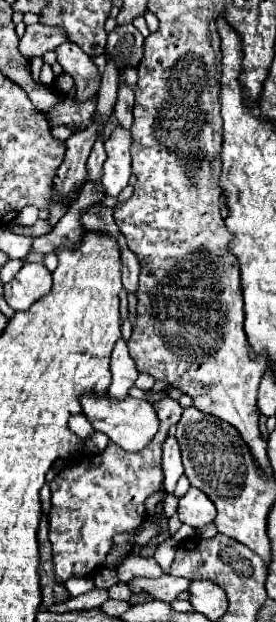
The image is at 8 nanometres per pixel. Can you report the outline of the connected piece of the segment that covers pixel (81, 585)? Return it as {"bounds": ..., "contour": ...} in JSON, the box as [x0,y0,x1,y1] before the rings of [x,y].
{"bounds":[66,577,94,597],"contour":[[[72,577],[72,579],[66,581],[66,589],[68,589],[68,593],[72,597],[76,597],[76,595],[82,595],[86,591],[92,591],[94,583],[92,583],[92,579],[86,579],[86,577],[82,577],[82,579],[74,579]]]}

